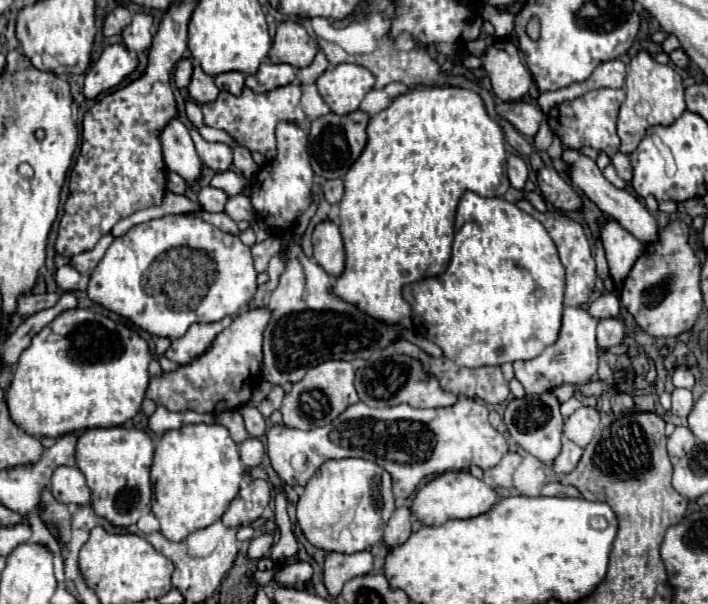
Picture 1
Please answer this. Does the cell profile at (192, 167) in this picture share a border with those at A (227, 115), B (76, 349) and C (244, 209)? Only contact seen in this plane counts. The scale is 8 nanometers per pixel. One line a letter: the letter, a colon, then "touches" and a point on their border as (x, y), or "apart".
A: apart
B: apart
C: apart

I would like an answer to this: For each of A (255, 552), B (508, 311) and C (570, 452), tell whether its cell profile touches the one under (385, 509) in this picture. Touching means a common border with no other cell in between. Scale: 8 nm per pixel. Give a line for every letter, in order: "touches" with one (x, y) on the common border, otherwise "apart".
A: apart
B: apart
C: apart

